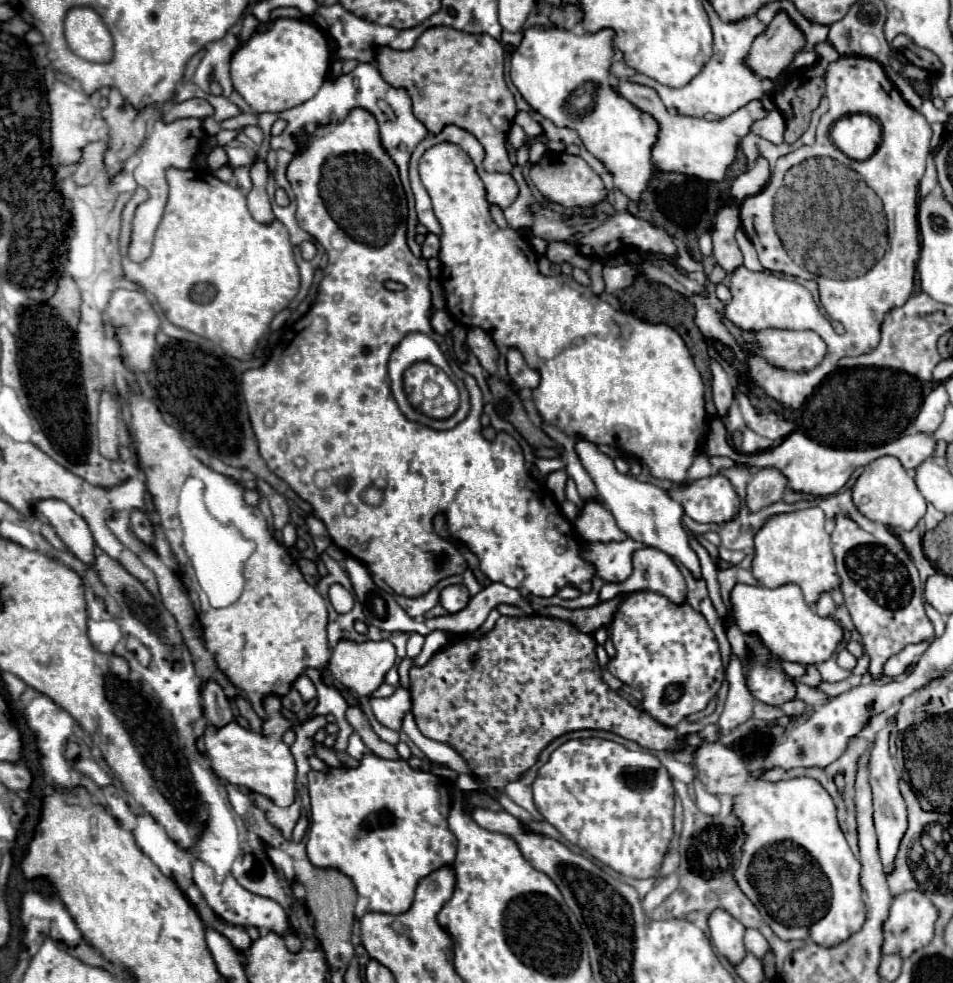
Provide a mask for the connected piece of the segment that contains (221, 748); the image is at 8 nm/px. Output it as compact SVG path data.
M271 695L271 697L267 697L265 699L265 711L267 711L267 717L265 717L265 721L263 721L263 735L259 735L259 733L253 733L253 731L249 731L249 729L243 729L237 721L231 721L231 723L227 723L225 727L219 727L219 729L213 729L213 727L207 727L205 729L205 735L203 735L203 739L205 739L205 755L209 757L209 761L211 761L211 765L213 765L213 771L221 777L221 779L225 779L227 783L231 783L231 785L245 785L249 791L253 791L253 793L261 793L261 795L265 795L265 797L269 797L275 805L279 805L279 807L289 807L293 801L295 801L295 761L293 761L293 755L291 755L291 751L289 751L289 747L283 743L283 733L295 723L303 723L303 721L308 720L299 720L300 718L305 718L309 715L311 715L317 705L317 698L312 699L311 701L307 702L304 706L304 708L300 711L300 714L295 719L295 721L289 721L289 719L285 719L281 713L279 713L279 709L281 709L281 699L279 697L275 697L275 695Z

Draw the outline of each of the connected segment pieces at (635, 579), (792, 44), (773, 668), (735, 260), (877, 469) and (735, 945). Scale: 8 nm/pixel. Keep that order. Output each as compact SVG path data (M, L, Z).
M649 547L647 551L637 551L633 555L631 579L627 579L625 583L603 585L599 599L607 601L617 597L619 593L631 593L637 589L661 593L669 597L673 603L685 601L685 579L675 561L659 549Z
M781 9L781 11L777 11L777 15L775 15L775 19L771 21L771 25L767 27L767 31L761 33L761 35L755 39L747 63L749 63L749 67L751 67L757 75L767 77L767 79L777 79L777 77L793 63L795 55L797 55L803 47L805 47L805 35L803 35L803 31L789 19L789 15Z
M753 635L749 637L749 647L753 649L753 657L747 665L751 695L767 705L779 705L789 701L795 693L795 687L793 679L781 671L779 659L765 651Z
M727 205L717 213L713 227L713 259L725 271L733 273L743 263L743 255L735 243L735 229L739 227L739 207Z
M891 455L879 457L873 463L869 463L863 469L863 473L857 477L851 493L853 493L853 503L861 515L865 515L869 521L883 523L885 527L891 527L895 531L901 529L911 531L917 525L917 521L925 515L927 507L923 495L915 487L913 477L909 477L907 471L901 467L901 463Z
M715 911L709 917L709 929L711 929L711 941L717 947L721 955L729 959L731 965L739 965L745 957L745 927L727 915L727 911Z

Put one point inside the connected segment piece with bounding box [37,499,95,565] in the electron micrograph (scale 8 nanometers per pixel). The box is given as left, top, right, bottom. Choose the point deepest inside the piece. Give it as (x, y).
(71, 528)

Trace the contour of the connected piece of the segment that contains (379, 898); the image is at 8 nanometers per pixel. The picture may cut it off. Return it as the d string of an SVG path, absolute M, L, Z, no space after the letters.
M365 755L357 769L329 769L327 773L311 771L311 829L307 855L315 867L333 867L351 877L361 897L369 899L367 911L403 913L411 907L417 883L431 871L451 865L455 859L455 835L447 827L451 807L449 781L435 773L415 771L405 761L389 761L377 755Z

